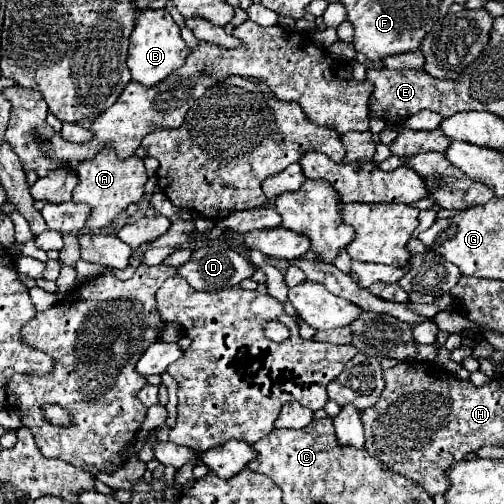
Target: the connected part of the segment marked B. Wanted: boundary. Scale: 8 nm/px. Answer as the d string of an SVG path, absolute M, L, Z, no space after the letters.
M142 10L136 28L130 36L130 52L128 52L128 68L132 72L132 80L144 86L156 86L164 80L172 70L178 70L184 64L188 54L186 42L180 38L180 28L172 20L168 10Z

